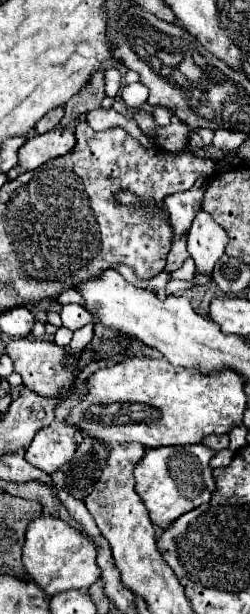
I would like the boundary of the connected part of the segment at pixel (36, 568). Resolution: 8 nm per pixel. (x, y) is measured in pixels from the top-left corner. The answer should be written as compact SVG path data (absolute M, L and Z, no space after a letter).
M42 515L28 523L26 541L22 545L22 565L32 581L50 597L70 589L88 589L100 577L94 543L88 543L88 539L82 539L80 531L50 515Z

